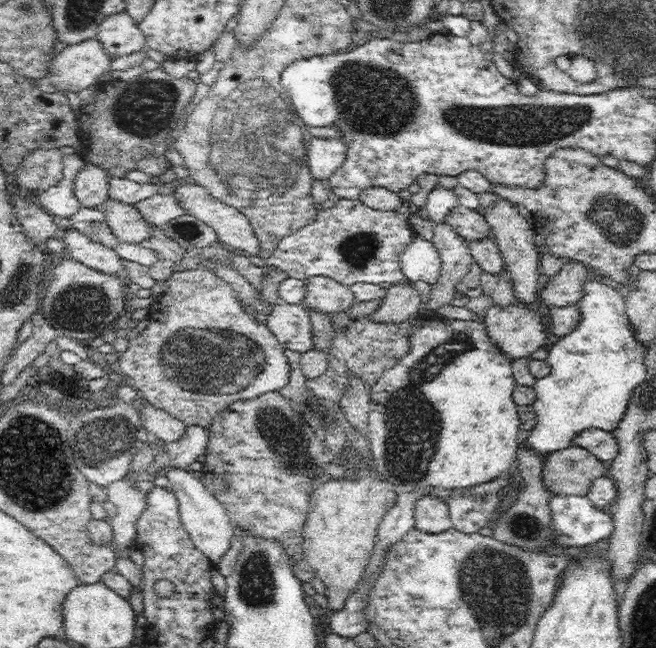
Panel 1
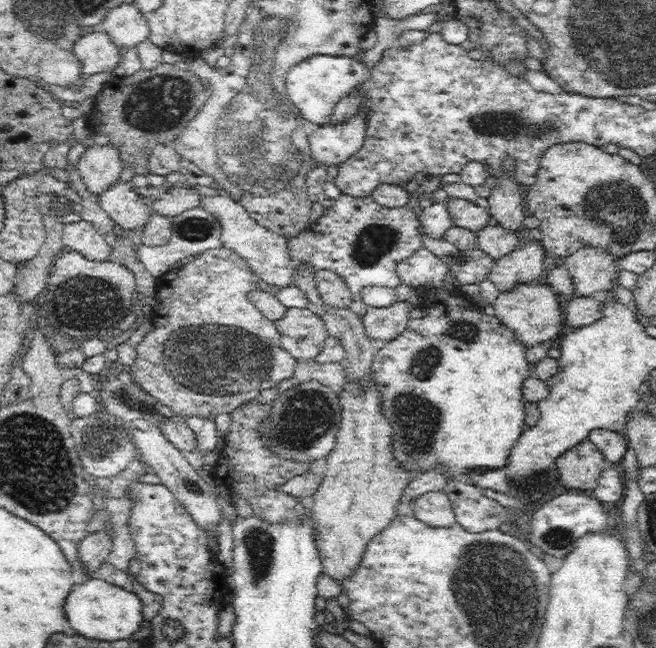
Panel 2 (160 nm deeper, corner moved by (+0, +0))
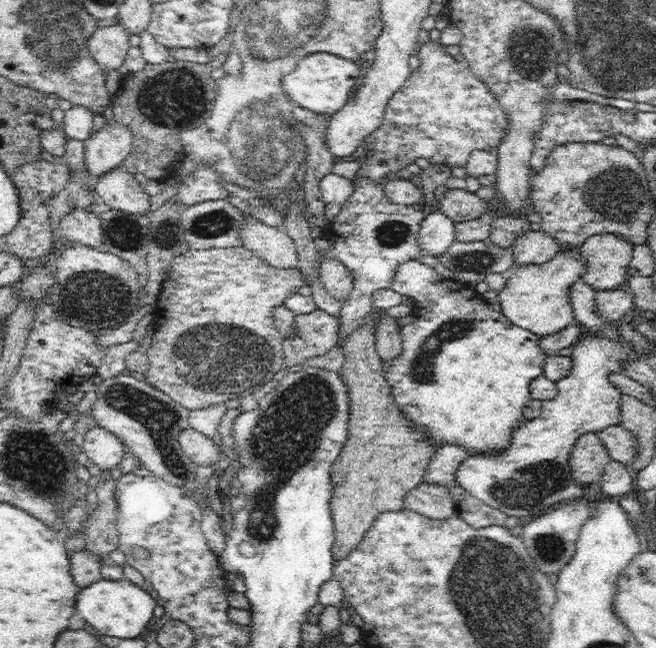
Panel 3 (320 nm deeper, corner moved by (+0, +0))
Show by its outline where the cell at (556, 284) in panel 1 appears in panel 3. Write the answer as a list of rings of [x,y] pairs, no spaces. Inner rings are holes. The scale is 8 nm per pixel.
[[[604,233],[586,239],[578,250],[582,263],[586,263],[586,272],[581,280],[594,290],[609,291],[624,282],[628,264],[633,258],[633,244],[630,241]]]

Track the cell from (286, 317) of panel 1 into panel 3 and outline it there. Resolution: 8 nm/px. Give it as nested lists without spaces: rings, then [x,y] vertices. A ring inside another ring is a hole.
[[[318,308],[310,314],[295,315],[294,336],[283,338],[284,368],[298,366],[308,358],[322,356],[332,350],[338,343],[338,326],[340,326],[338,317],[334,317]]]

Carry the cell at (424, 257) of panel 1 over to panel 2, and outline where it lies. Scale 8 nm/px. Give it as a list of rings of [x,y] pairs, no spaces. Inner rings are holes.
[[[422,248],[410,258],[398,262],[397,275],[400,277],[401,284],[415,288],[423,296],[419,306],[426,309],[427,313],[419,319],[411,318],[402,334],[394,337],[394,340],[381,344],[371,364],[371,373],[376,387],[380,391],[380,399],[382,399],[382,404],[380,404],[382,405],[382,413],[392,425],[392,446],[396,461],[401,465],[401,468],[413,473],[414,476],[430,472],[432,468],[438,468],[438,466],[445,470],[447,478],[458,478],[458,476],[467,475],[468,471],[482,470],[484,468],[492,470],[504,468],[508,464],[512,448],[526,428],[522,384],[532,374],[533,366],[526,361],[525,346],[516,339],[512,329],[503,325],[496,315],[482,313],[482,308],[473,300],[470,301],[470,296],[464,295],[460,288],[452,290],[442,288],[444,280],[449,275],[449,268],[444,261],[440,260],[432,252]]]

